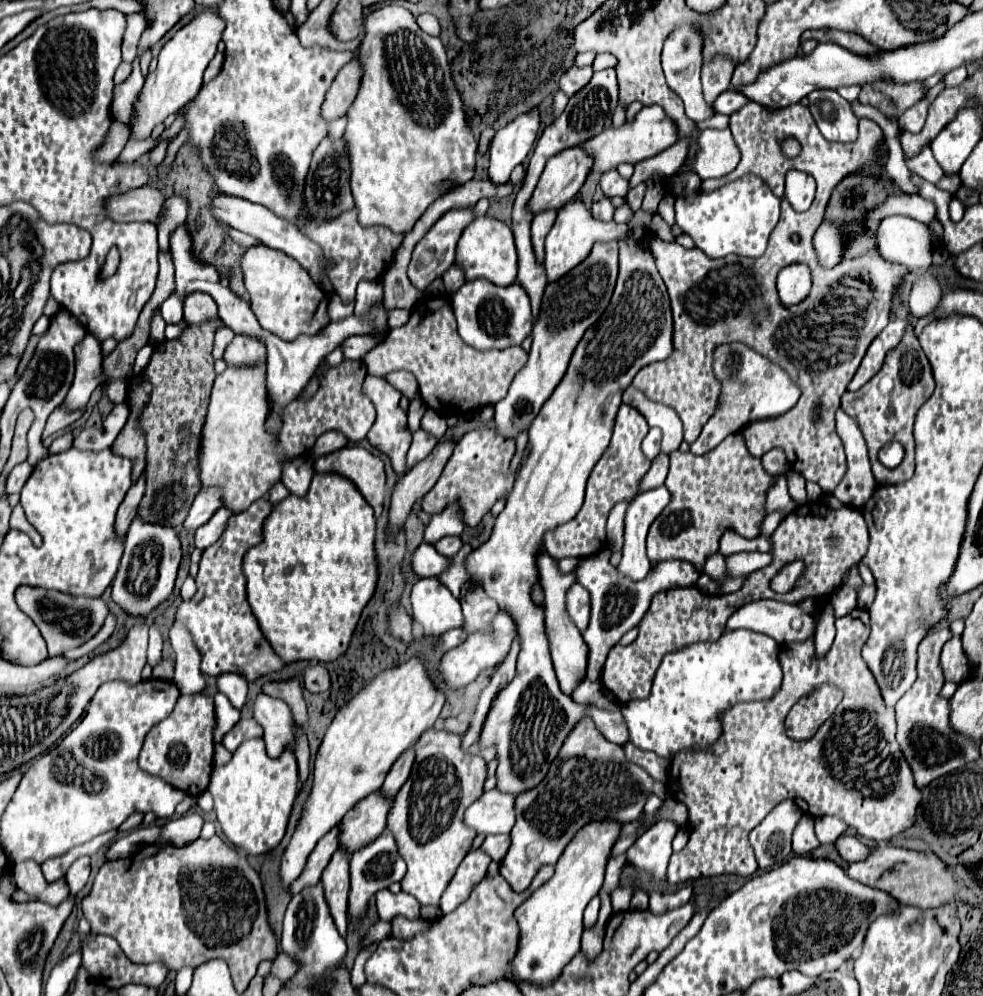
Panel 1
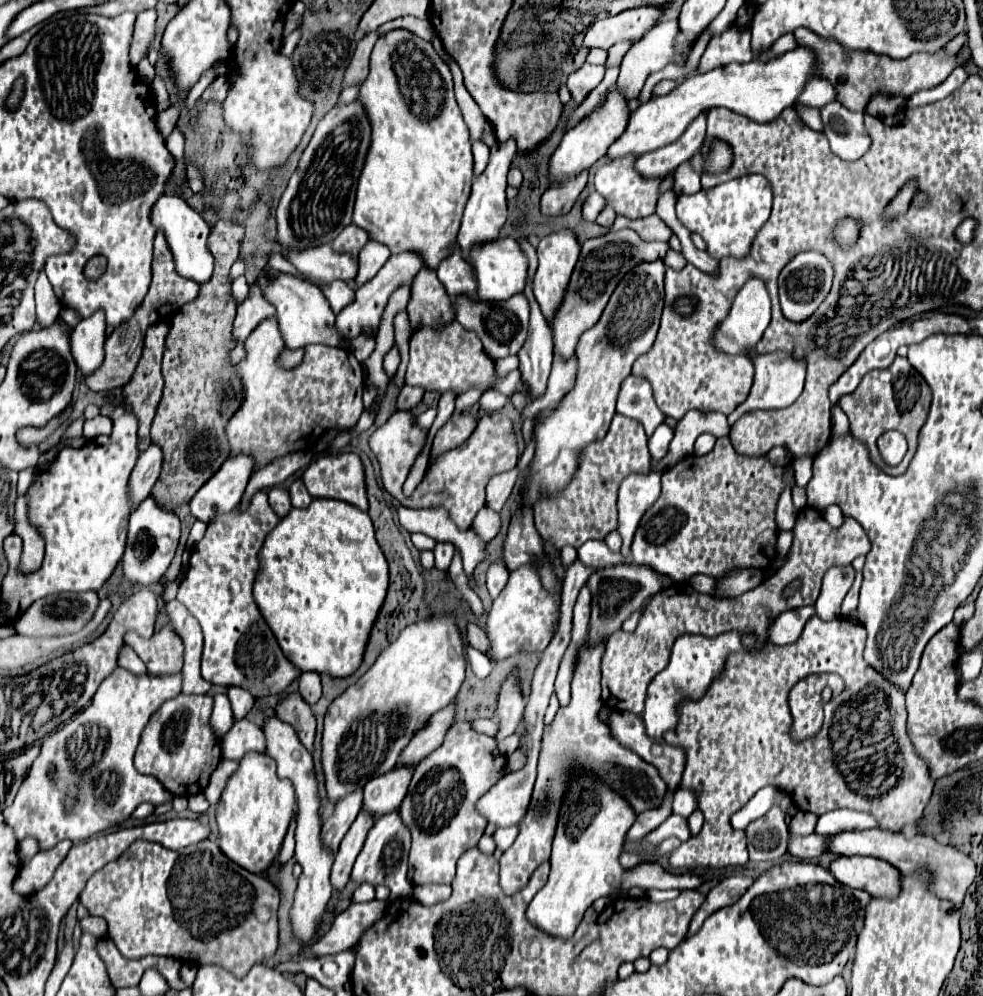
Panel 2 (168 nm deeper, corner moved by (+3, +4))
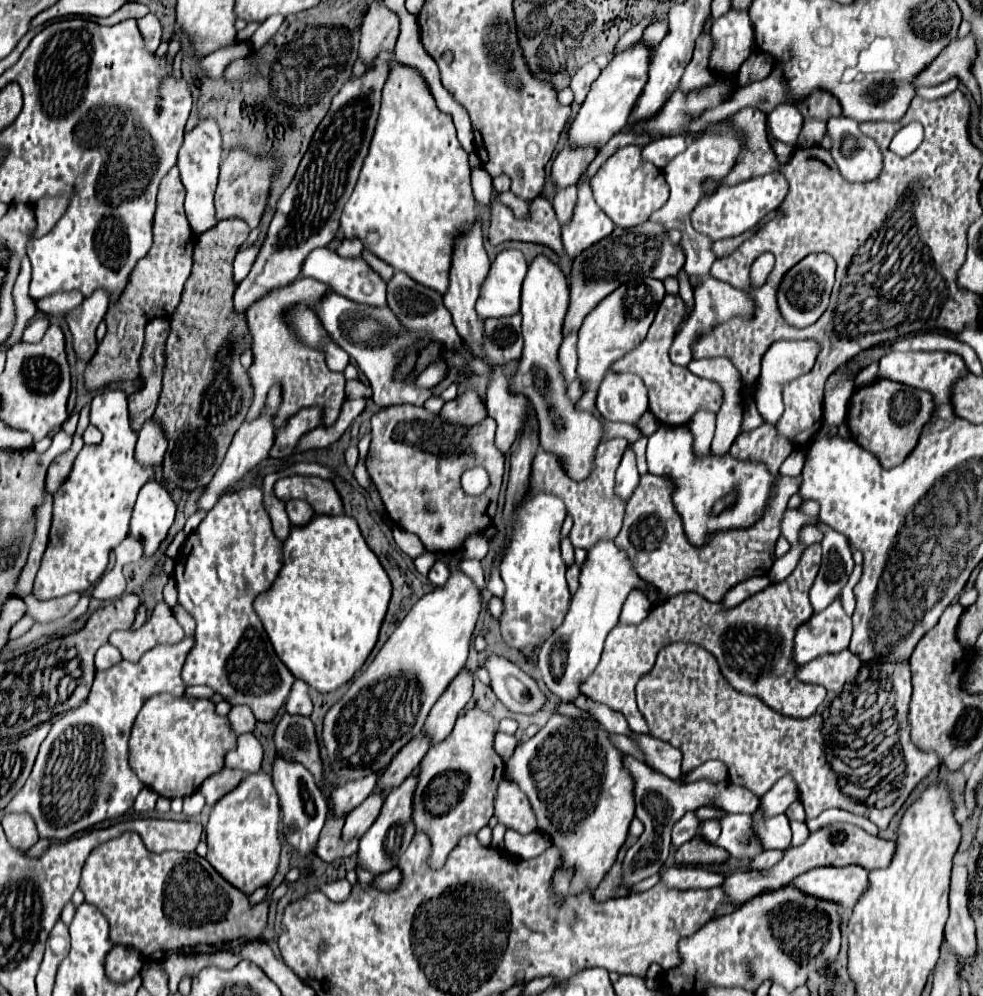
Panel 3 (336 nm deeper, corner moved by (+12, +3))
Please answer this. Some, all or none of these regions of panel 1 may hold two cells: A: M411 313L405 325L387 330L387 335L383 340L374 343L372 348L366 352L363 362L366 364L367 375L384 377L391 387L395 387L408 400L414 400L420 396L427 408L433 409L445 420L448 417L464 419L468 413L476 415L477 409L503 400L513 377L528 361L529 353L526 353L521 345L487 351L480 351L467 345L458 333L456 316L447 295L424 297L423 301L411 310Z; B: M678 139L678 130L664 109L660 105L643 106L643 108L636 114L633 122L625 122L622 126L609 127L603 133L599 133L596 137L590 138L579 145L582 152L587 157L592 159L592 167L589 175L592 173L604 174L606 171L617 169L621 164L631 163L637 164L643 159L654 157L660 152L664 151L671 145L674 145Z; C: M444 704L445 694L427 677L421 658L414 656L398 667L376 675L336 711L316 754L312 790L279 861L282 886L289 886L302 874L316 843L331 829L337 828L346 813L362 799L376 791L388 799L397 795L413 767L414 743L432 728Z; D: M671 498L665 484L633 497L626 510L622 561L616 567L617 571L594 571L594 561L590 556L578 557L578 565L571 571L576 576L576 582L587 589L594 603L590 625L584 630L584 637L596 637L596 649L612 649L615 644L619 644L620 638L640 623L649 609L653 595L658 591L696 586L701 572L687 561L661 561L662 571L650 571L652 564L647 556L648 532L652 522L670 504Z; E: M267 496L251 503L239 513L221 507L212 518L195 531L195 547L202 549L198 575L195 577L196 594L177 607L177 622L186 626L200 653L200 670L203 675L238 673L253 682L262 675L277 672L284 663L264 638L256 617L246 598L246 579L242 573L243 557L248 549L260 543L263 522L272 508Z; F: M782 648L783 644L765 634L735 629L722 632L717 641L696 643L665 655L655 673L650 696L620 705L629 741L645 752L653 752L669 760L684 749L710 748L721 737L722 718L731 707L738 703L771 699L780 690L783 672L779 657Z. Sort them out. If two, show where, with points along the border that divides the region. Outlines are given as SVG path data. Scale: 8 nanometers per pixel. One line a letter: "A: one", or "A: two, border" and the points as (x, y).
A: two, border (385, 377), (388, 372), (393, 370), (407, 370), (416, 379), (419, 395)
B: one
C: two, border (412, 747), (409, 746), (393, 762), (385, 774), (379, 790)
D: two, border (650, 571), (640, 580), (631, 580), (617, 572)
E: two, border (233, 514), (225, 524), (221, 535), (206, 548), (202, 549)
F: one

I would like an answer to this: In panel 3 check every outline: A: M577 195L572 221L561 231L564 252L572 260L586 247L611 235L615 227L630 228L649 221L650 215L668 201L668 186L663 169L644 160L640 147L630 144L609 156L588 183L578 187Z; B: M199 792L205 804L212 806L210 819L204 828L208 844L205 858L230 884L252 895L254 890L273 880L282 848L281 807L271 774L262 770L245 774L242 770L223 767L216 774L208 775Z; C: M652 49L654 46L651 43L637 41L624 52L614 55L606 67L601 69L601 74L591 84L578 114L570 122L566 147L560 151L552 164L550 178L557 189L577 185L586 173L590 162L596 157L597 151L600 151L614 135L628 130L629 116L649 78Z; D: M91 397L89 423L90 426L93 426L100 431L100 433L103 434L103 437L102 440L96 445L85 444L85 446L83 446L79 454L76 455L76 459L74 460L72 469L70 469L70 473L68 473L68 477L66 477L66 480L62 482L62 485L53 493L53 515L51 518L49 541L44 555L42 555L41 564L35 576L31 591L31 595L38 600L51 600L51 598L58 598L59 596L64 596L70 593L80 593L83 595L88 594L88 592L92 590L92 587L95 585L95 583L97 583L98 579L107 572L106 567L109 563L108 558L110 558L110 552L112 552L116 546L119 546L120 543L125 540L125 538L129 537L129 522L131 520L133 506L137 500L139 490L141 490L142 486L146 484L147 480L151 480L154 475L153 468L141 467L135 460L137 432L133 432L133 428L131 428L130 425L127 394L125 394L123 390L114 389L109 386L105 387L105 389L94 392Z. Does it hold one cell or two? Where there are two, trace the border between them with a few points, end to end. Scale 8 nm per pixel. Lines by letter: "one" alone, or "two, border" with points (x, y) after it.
A: two, border (588, 182), (595, 203), (615, 226)
B: two, border (246, 774), (229, 791), (222, 795), (213, 807)
C: two, border (567, 144), (569, 147), (591, 146), (597, 150)
D: one

